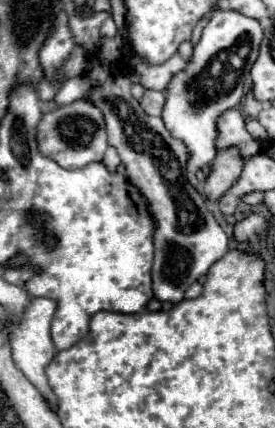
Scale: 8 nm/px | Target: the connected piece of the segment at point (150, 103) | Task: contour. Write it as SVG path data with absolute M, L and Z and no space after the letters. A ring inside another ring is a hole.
M147 89L139 103L141 103L141 107L143 107L143 111L145 111L147 115L159 115L161 109L163 109L163 103L165 103L165 93L163 93L163 91Z

